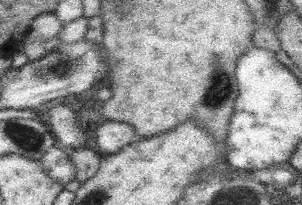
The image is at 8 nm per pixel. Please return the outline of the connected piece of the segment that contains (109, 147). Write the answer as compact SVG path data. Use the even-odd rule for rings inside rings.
M104 120L97 127L95 135L100 154L116 154L120 148L140 138L127 122Z

